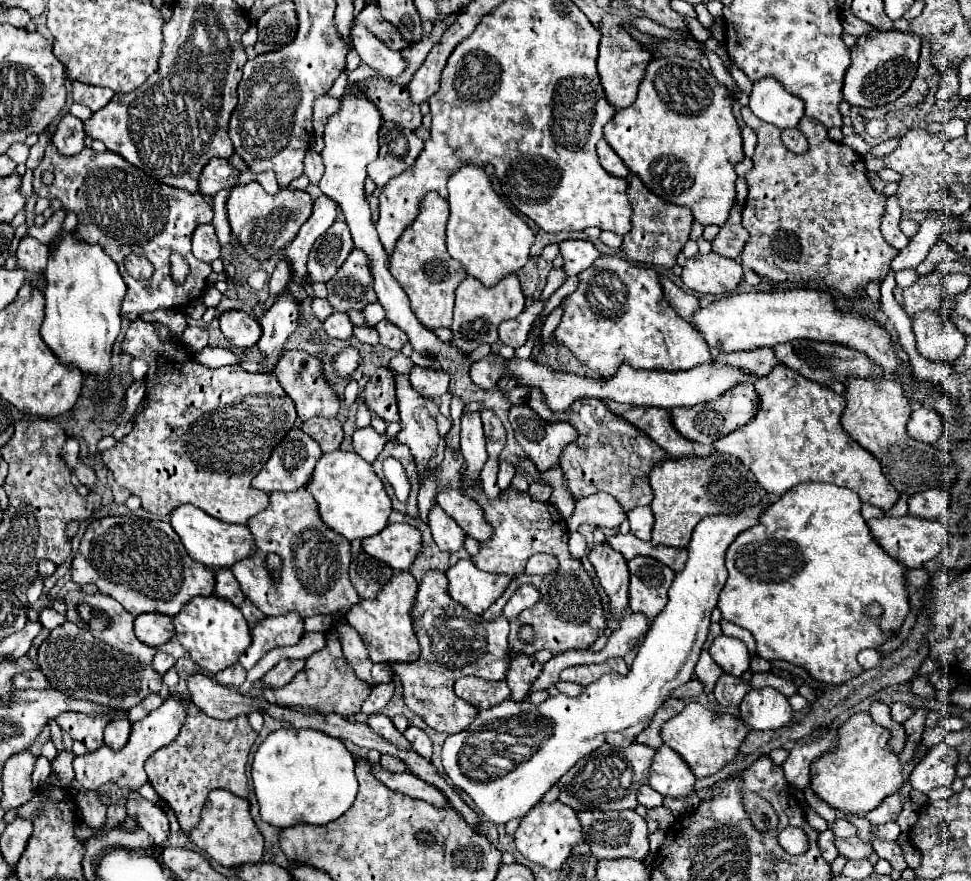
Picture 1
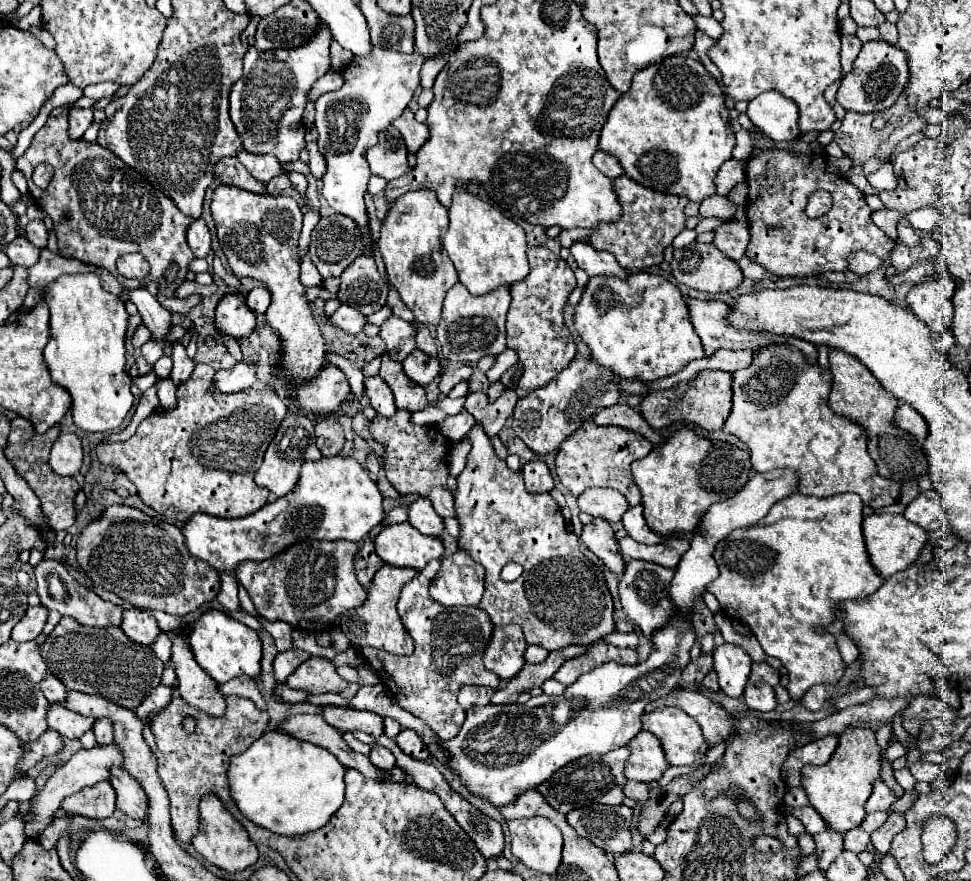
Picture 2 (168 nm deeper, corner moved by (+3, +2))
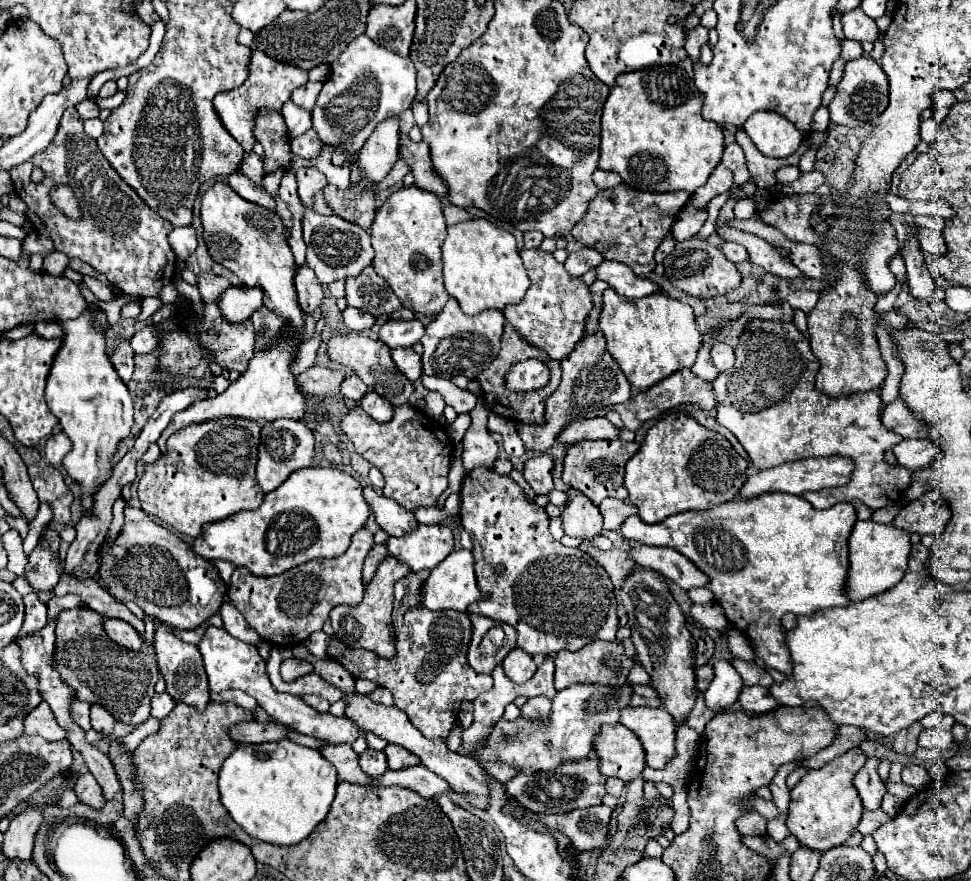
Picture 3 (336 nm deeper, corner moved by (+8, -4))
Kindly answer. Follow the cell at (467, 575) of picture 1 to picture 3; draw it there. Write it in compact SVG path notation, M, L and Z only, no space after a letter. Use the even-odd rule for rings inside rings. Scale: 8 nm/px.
M458 549L452 551L442 563L438 563L430 577L426 579L422 587L422 603L424 607L432 611L444 611L444 609L454 609L454 611L466 611L470 603L478 601L480 591L476 585L476 575L474 575L474 561L472 553L468 549Z

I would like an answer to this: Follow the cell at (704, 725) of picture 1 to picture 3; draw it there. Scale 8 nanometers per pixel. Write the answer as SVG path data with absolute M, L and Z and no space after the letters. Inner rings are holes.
M626 707L620 723L640 737L650 767L664 769L676 757L676 725L664 707Z

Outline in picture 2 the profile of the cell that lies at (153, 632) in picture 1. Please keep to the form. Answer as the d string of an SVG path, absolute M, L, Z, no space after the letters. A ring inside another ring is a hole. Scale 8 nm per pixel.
M131 609L131 611L123 613L121 629L129 639L133 639L135 643L141 643L141 645L151 645L157 639L157 635L161 633L157 627L157 621L149 613L139 611L139 609Z

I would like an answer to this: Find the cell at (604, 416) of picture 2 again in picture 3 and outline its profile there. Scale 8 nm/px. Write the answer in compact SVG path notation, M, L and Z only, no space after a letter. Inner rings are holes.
M592 417L592 419L582 419L570 423L558 441L562 443L574 443L582 439L618 439L620 437L620 427L612 425L606 417Z

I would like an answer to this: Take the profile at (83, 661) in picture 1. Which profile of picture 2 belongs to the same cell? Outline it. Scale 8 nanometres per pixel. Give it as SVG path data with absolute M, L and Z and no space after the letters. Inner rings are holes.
M61 617L59 625L51 631L47 641L41 647L43 659L49 663L51 673L69 689L69 691L81 691L81 693L95 693L103 695L111 703L119 707L127 707L135 711L139 703L161 683L161 673L165 669L165 663L155 657L153 649L147 645L139 645L131 641L119 627L83 627L71 617Z

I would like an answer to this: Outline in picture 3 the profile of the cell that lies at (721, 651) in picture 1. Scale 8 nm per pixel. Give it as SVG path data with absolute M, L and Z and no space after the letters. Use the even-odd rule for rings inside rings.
M714 661L714 679L704 693L706 705L716 713L724 711L738 699L742 687L742 677L730 661Z

